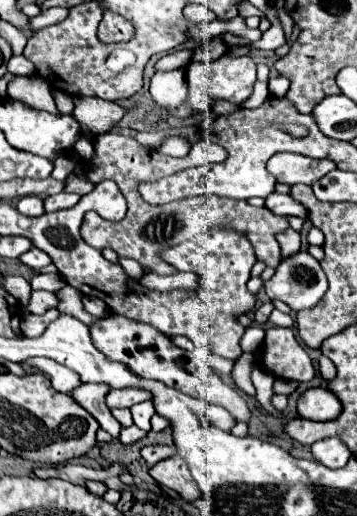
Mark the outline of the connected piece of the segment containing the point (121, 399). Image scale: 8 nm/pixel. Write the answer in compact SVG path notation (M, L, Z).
M111 390L105 400L107 400L107 406L113 410L113 408L131 408L133 404L143 402L147 398L149 394L141 390Z

